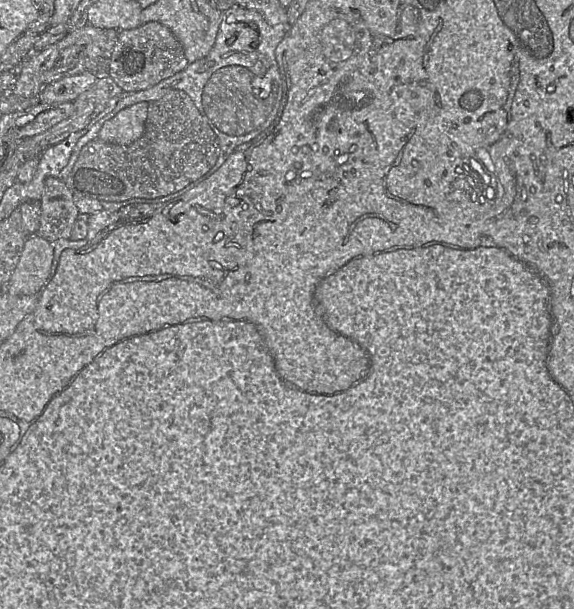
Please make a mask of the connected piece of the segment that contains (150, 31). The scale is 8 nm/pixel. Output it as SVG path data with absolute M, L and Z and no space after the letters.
M148 22L134 29L119 31L112 51L108 74L124 93L133 93L158 84L184 70L188 64L183 47L172 31L159 22Z

